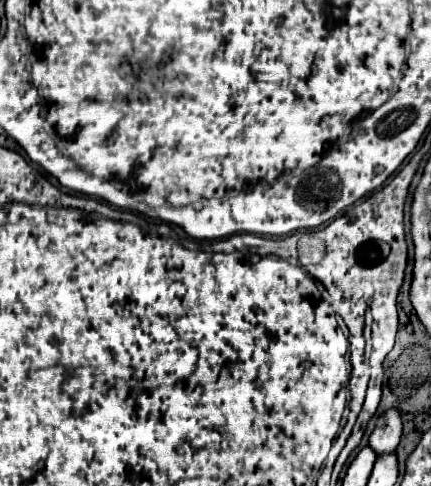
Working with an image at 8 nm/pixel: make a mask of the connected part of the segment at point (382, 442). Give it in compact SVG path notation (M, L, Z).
M387 409L375 423L375 431L369 437L369 445L373 445L375 453L391 453L397 449L403 433L403 421L399 409Z

